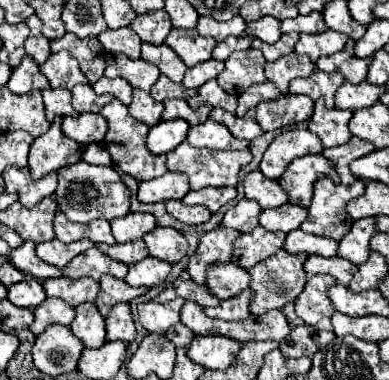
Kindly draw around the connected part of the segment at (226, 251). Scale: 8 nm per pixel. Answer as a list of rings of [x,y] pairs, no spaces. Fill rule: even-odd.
[[[218,226],[216,230],[210,230],[200,238],[198,250],[194,252],[194,256],[190,258],[188,268],[186,268],[196,284],[206,282],[206,272],[208,272],[210,264],[232,260],[234,242],[238,236],[240,236],[238,230]]]

